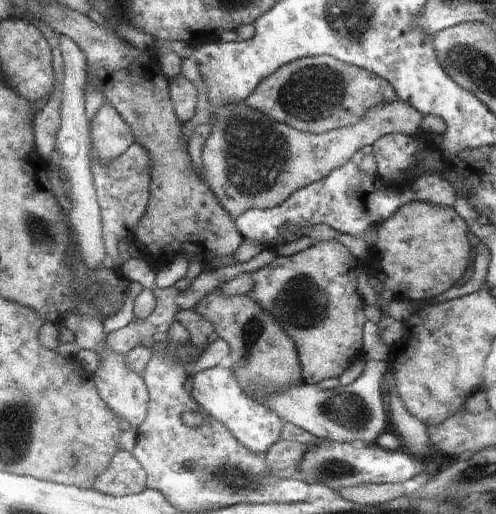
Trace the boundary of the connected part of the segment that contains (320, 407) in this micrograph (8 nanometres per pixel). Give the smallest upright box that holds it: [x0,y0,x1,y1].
[267,359,390,446]

